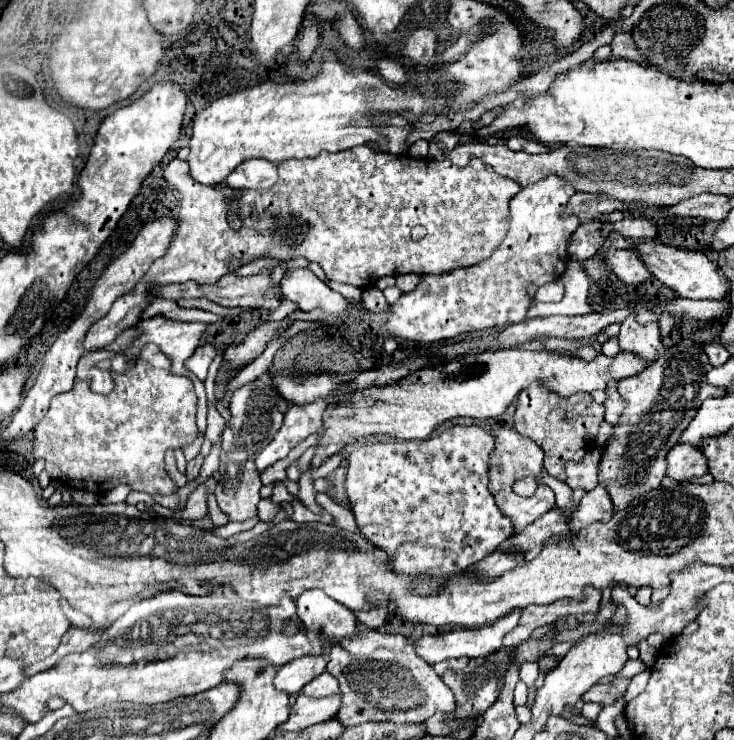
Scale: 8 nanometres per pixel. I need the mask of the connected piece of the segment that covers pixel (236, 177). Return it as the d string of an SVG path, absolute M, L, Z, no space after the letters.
M262 159L244 161L226 177L226 185L232 189L268 189L276 181L278 181L276 165Z

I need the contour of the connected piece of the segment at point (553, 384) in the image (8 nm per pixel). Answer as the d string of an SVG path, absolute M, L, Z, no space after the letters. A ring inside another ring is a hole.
M524 349L472 353L434 369L418 369L402 381L386 387L348 393L348 401L342 401L336 405L336 409L328 409L324 415L324 427L320 429L324 435L318 445L324 445L328 455L332 455L354 443L356 437L384 435L392 439L420 441L428 439L438 425L456 417L494 419L502 415L514 403L518 393L530 387L534 381L540 381L548 391L560 397L570 397L580 391L592 393L596 389L606 389L612 381L634 377L646 367L648 361L626 351L620 351L616 357L604 357L598 353L592 361L568 357L564 353Z

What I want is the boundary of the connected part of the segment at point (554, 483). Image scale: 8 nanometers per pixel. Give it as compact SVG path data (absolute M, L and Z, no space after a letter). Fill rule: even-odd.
M542 469L542 473L540 473L540 481L544 483L544 485L548 485L552 491L554 491L554 495L556 495L556 503L560 505L560 507L568 507L570 511L572 509L576 509L576 503L572 503L572 491L560 481L560 479L556 479L556 477L550 477L544 469Z

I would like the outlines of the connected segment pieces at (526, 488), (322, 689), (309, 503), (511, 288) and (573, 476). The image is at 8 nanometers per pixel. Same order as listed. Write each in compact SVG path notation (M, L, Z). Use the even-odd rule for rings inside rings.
M524 477L524 479L518 479L514 485L512 485L514 493L520 495L520 497L532 497L534 491L536 491L536 481L532 477Z
M324 671L320 677L312 679L302 689L302 693L308 695L308 697L328 697L328 695L336 695L338 693L338 681L328 671Z
M304 471L300 475L300 479L298 479L298 499L302 501L304 507L308 507L310 511L314 511L314 513L320 515L322 513L322 507L318 505L316 495L318 495L318 491L314 489L314 479L312 479L310 471Z
M556 175L520 189L510 203L510 231L496 253L466 269L438 277L424 275L412 293L402 295L390 305L390 319L386 321L388 335L406 341L434 343L470 331L518 323L498 319L526 319L538 287L558 279L566 269L568 239L580 225L578 217L562 219L562 211L572 195L572 183Z
M592 447L586 451L582 461L568 461L566 463L566 479L564 483L570 489L584 489L584 491L592 491L598 485L596 479L596 471L598 471L598 461L600 461L600 449Z

